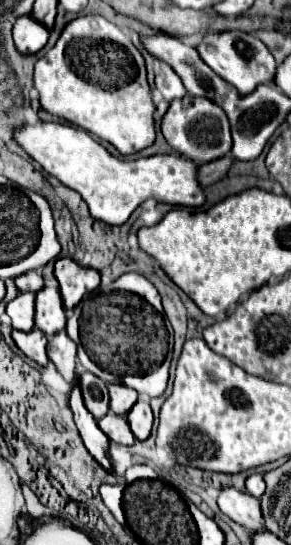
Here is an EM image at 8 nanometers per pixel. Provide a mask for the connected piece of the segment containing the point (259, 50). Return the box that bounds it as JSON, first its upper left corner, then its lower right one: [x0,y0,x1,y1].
[195,30,275,94]

